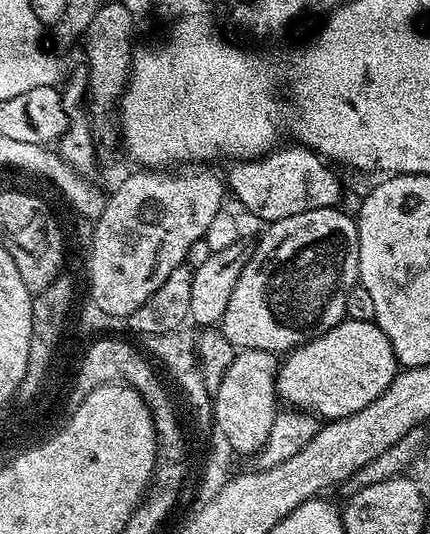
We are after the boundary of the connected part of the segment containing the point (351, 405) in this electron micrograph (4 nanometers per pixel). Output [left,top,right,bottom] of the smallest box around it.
[276,318,400,420]

